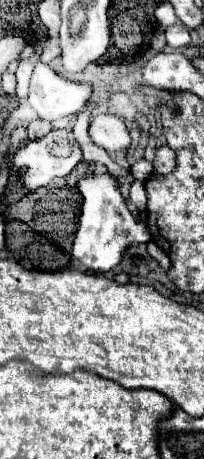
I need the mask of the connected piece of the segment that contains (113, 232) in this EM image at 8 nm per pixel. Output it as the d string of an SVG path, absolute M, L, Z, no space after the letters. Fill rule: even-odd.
M103 172L103 174L93 174L89 178L81 178L79 192L83 204L81 204L71 256L79 260L87 270L95 274L109 272L121 262L123 252L131 244L147 244L152 240L147 224L143 221L135 221L131 212L127 210L127 204L119 190L119 178L115 174Z

